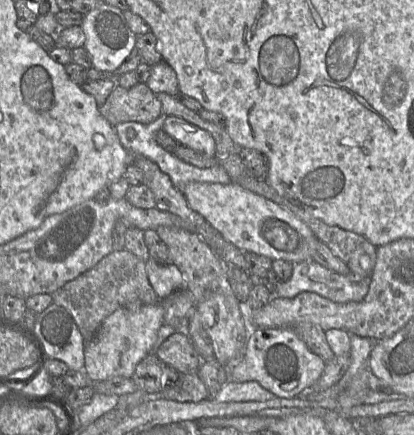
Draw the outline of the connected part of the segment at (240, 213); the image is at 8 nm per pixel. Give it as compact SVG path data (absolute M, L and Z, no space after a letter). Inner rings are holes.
M190 182L183 191L189 207L199 213L222 237L242 252L253 252L271 260L297 263L309 259L313 232L284 207L237 183Z

